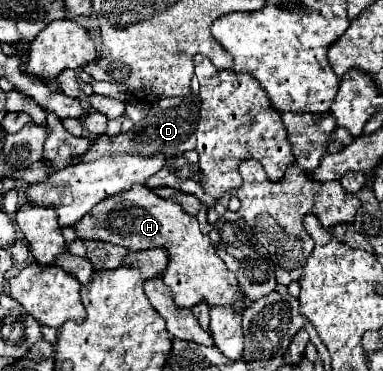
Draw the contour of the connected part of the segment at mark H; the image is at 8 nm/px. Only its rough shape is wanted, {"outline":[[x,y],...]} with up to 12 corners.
{"outline":[[145,184],[75,230],[127,250],[165,248],[179,308],[245,310],[237,276],[197,218]]}

